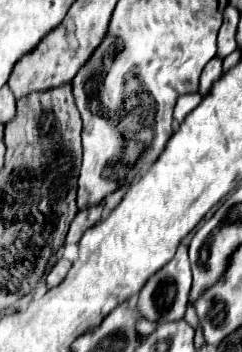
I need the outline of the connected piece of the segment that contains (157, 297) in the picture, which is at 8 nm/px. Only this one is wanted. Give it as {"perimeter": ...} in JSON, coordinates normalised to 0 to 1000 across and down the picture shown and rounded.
{"perimeter":[[[748,693],[731,705],[731,722],[715,727],[715,739],[690,744],[649,778],[632,778],[632,790],[616,790],[616,801],[591,813],[591,824],[574,830],[566,875],[583,881],[583,898],[599,909],[632,909],[649,920],[748,909],[764,898],[764,881],[773,881],[773,835],[781,835],[781,818],[789,818],[781,727],[773,727],[773,699]]]}

